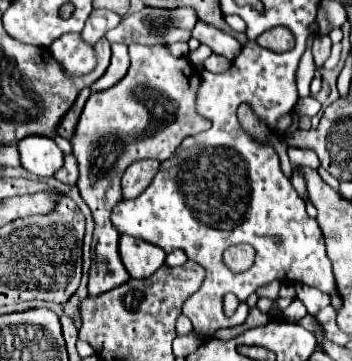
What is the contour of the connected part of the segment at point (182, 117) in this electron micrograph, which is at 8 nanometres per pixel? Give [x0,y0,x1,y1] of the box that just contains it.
[70,44,212,296]

